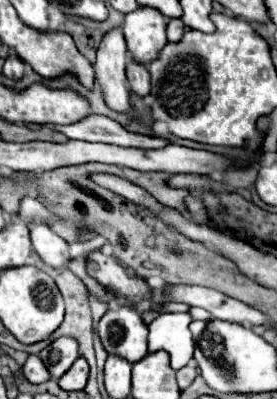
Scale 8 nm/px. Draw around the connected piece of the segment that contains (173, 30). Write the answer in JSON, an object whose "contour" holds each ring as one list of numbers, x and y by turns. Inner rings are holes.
{"contour":[[181,18,167,20,167,38,169,40,181,40,181,36,183,36,183,22,181,22]]}

